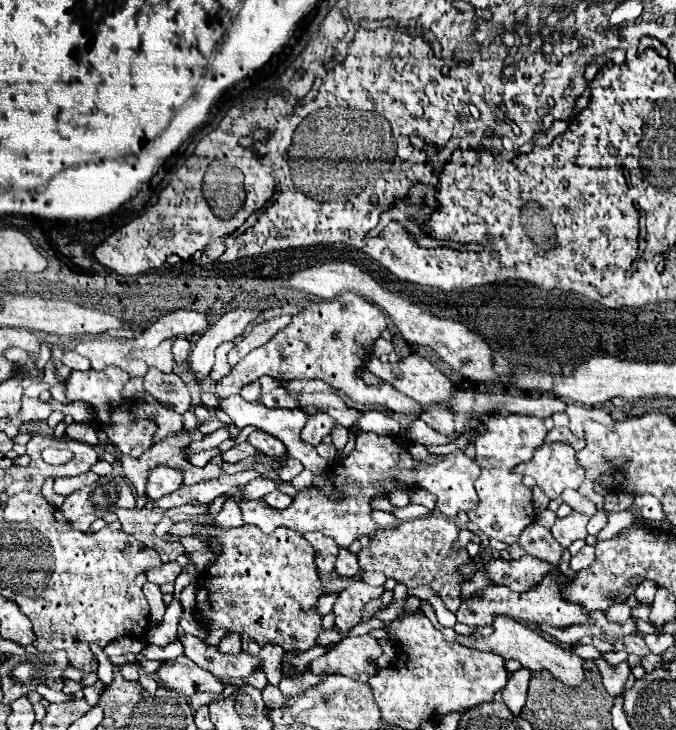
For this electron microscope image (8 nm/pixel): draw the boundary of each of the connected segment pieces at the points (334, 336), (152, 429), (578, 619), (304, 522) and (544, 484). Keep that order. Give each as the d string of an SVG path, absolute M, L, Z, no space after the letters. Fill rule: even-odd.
M345 292L333 300L307 304L301 314L293 316L287 328L279 330L265 346L249 352L237 366L233 366L231 372L217 382L215 394L221 398L237 394L243 386L261 378L263 374L277 380L319 378L347 394L359 406L383 406L395 414L417 418L421 408L409 396L403 396L387 382L383 386L369 386L357 376L357 370L367 362L371 346L379 338L379 332L385 330L385 326L385 312L361 296L355 296L353 292Z
M111 366L105 370L87 370L87 372L75 370L65 380L65 386L67 386L67 398L69 400L83 400L95 408L95 414L99 418L99 428L107 434L111 444L115 444L123 454L139 458L151 446L151 438L157 432L157 424L153 420L137 420L135 418L135 414L133 414L135 402L121 394L121 388L125 386L127 380L129 380L127 372ZM105 418L109 422L105 422Z
M551 576L551 580L543 580L543 584L537 584L535 588L531 588L525 594L519 592L511 592L507 586L485 586L483 590L479 590L475 596L465 598L459 606L459 610L455 612L457 622L469 624L469 626L489 626L495 620L495 614L507 614L519 622L525 622L533 628L541 628L543 624L553 626L553 628L567 628L573 624L587 624L587 616L591 616L591 612L587 612L587 608L577 606L577 604L567 604L563 602L563 580L555 580L555 576Z
M359 432L355 448L347 458L337 462L331 470L331 482L333 490L327 496L319 488L303 488L295 498L293 504L285 510L271 508L263 500L253 502L239 502L239 508L243 512L243 520L247 524L255 524L261 528L261 532L271 534L277 526L287 526L299 534L305 532L323 532L325 536L333 538L339 546L351 546L359 536L375 536L379 530L373 522L371 514L375 508L371 506L373 498L377 496L389 496L393 490L397 490L401 484L407 488L423 488L437 496L437 510L449 518L455 518L459 510L469 510L477 506L477 492L473 482L479 478L479 466L475 460L467 458L461 450L455 450L451 454L441 456L439 462L427 464L411 456L409 444L399 434L387 434L379 436L375 432Z
M543 442L525 466L523 476L535 478L537 486L553 500L565 488L579 488L585 472L577 466L575 450L567 442Z

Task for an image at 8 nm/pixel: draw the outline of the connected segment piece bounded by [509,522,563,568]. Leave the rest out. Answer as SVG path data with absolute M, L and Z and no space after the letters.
M533 522L523 530L519 542L509 546L509 554L513 560L519 560L521 556L531 554L531 556L535 556L547 564L555 564L555 568L559 568L563 548L553 540L553 536L549 534L547 528Z

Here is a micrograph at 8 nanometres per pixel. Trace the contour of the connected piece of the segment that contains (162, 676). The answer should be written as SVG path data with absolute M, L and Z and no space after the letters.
M179 656L175 660L165 662L157 670L157 676L165 686L183 696L191 696L195 690L205 690L215 694L221 694L223 690L223 684L215 676L195 666L195 662L189 660L187 656Z

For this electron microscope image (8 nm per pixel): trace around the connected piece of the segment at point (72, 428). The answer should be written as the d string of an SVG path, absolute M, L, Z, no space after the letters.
M71 422L71 424L67 424L67 436L75 438L75 440L81 440L81 442L87 442L91 446L99 444L95 428L91 424L85 424L85 422Z

